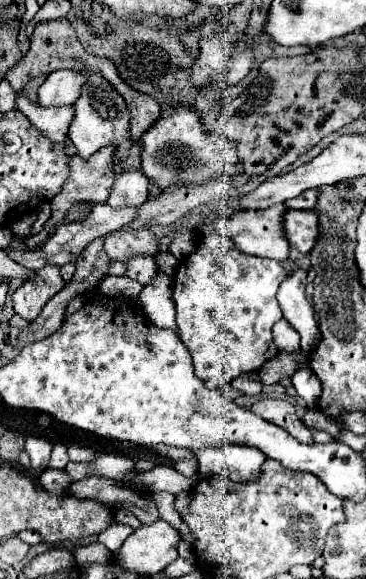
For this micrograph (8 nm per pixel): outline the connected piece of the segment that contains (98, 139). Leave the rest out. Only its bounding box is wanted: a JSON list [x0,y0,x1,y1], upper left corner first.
[68,71,132,157]

